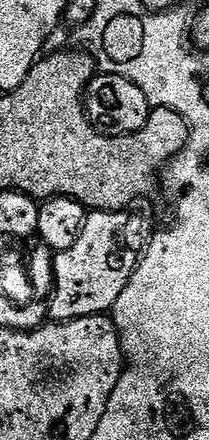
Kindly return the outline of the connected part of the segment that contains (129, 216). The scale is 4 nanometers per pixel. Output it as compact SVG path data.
M137 209L86 213L79 240L54 257L57 259L53 262L53 295L47 301L47 314L53 322L70 322L112 311L115 300L119 300L119 292L127 288L127 280L131 280L141 255L145 253L154 229L152 216Z

